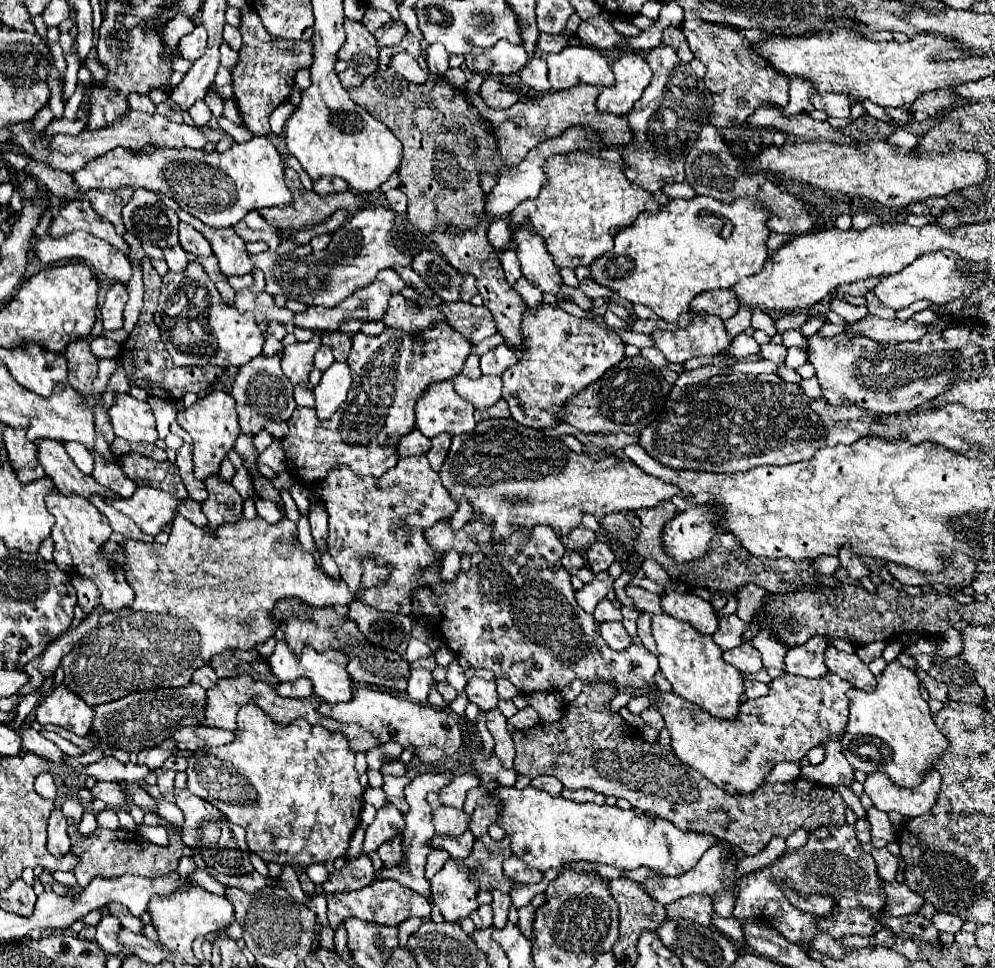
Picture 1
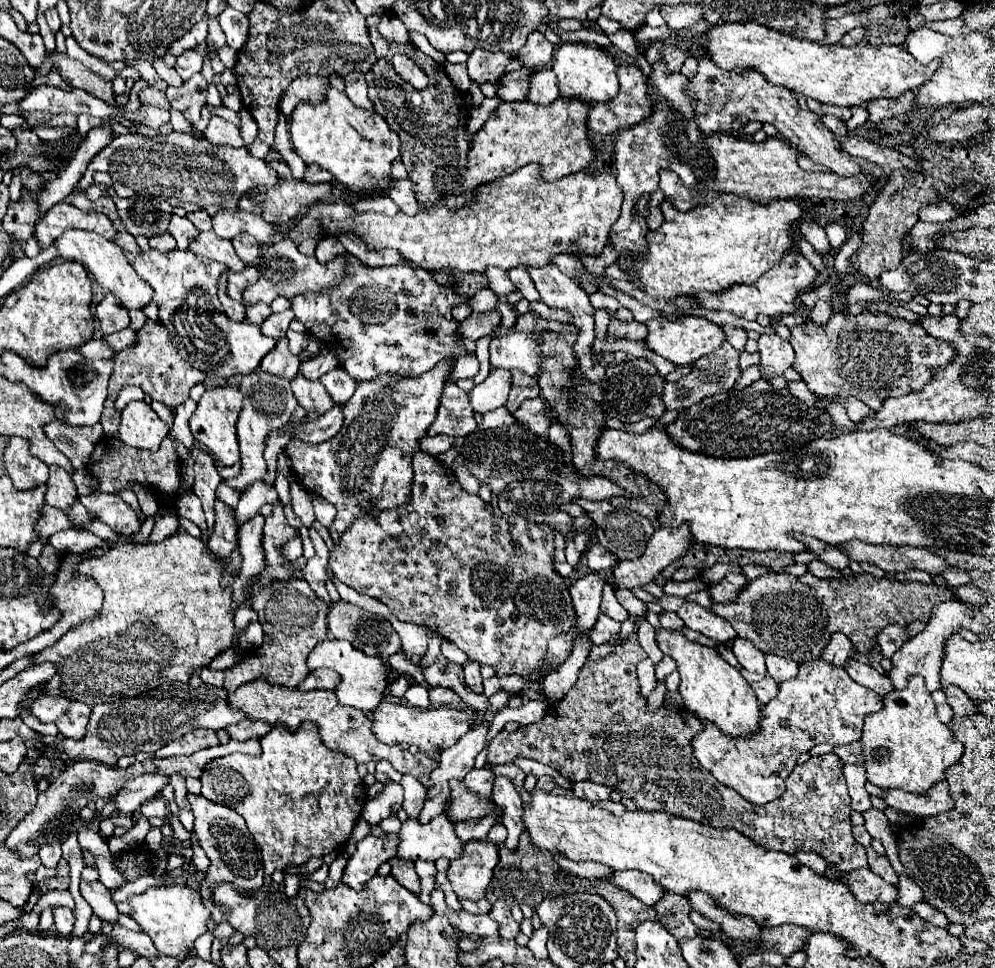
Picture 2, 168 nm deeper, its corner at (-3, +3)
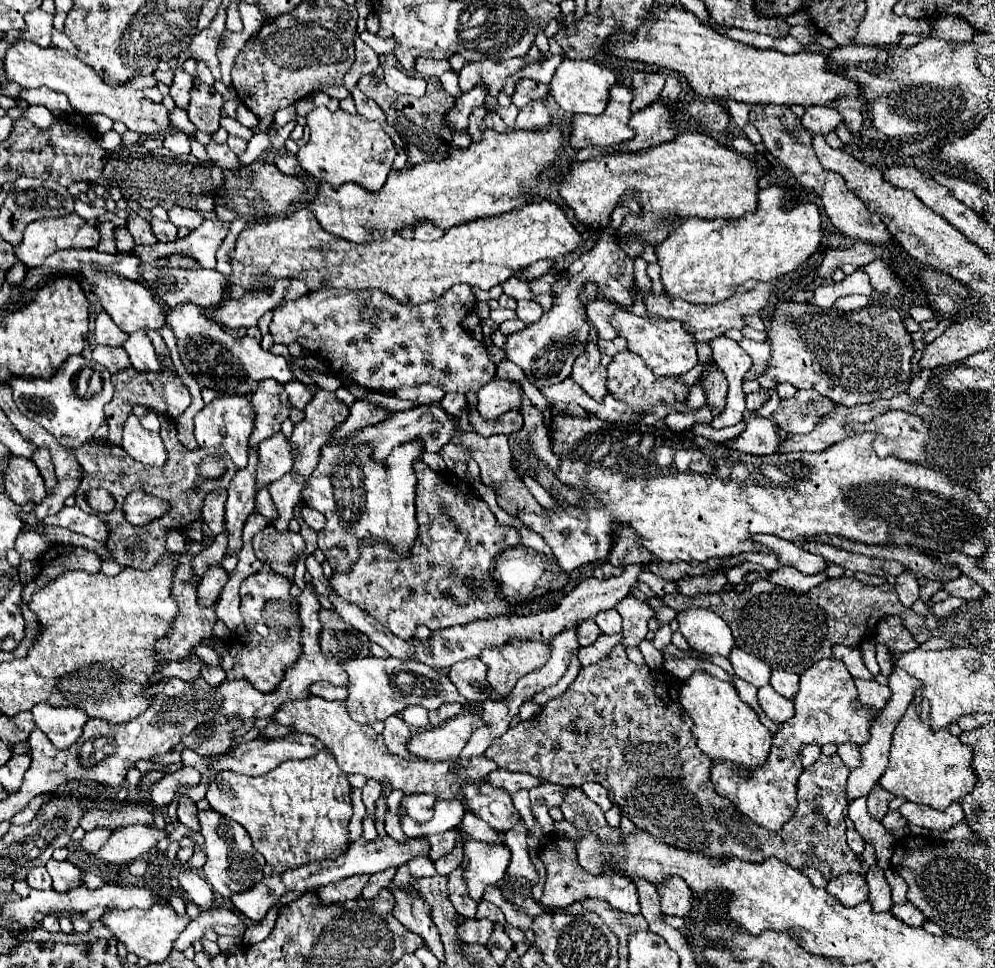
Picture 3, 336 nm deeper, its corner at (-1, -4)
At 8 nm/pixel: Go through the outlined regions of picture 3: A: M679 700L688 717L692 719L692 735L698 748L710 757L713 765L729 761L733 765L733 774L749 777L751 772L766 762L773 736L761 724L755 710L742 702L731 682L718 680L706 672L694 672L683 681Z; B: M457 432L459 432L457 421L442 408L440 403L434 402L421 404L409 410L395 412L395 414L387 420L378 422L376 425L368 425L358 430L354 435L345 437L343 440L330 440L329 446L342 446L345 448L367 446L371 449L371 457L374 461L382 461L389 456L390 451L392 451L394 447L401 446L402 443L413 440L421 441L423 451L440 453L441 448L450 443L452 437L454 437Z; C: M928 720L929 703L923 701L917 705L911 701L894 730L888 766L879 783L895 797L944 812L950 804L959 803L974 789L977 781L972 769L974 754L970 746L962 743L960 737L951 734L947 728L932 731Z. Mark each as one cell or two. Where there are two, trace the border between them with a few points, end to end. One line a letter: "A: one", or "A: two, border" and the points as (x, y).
A: one
B: one
C: one

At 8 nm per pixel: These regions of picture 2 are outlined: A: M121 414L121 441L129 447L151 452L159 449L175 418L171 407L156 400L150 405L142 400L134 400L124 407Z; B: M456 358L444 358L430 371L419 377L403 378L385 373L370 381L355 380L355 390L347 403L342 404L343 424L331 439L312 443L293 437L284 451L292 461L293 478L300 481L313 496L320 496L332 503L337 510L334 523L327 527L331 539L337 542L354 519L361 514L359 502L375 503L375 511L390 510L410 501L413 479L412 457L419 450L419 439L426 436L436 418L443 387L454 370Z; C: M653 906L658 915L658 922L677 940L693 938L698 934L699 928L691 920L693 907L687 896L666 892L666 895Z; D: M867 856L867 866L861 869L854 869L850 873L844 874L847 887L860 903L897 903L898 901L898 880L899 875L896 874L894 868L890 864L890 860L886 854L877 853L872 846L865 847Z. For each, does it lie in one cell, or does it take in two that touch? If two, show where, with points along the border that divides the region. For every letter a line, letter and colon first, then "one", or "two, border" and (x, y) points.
A: two, border (150, 405), (157, 416), (169, 427)
B: one
C: one
D: two, border (867, 865), (885, 882), (890, 882), (896, 886)

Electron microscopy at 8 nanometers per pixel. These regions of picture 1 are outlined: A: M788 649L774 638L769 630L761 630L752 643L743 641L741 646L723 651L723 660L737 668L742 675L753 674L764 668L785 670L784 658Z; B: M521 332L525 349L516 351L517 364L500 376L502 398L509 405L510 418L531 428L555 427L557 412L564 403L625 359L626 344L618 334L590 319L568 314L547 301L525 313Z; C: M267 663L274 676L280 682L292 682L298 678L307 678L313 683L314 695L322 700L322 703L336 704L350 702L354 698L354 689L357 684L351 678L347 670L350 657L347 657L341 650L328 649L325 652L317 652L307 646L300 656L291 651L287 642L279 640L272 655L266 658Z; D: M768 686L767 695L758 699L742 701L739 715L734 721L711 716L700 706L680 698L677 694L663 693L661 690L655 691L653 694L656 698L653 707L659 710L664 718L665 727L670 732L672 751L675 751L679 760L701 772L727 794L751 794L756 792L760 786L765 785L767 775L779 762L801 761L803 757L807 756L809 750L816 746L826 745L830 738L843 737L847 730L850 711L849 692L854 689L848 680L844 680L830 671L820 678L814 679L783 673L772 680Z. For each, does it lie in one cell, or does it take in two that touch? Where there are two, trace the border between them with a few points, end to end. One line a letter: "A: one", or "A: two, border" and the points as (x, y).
A: two, border (752, 642), (752, 645), (759, 652), (759, 657), (764, 667)
B: one
C: one
D: one

